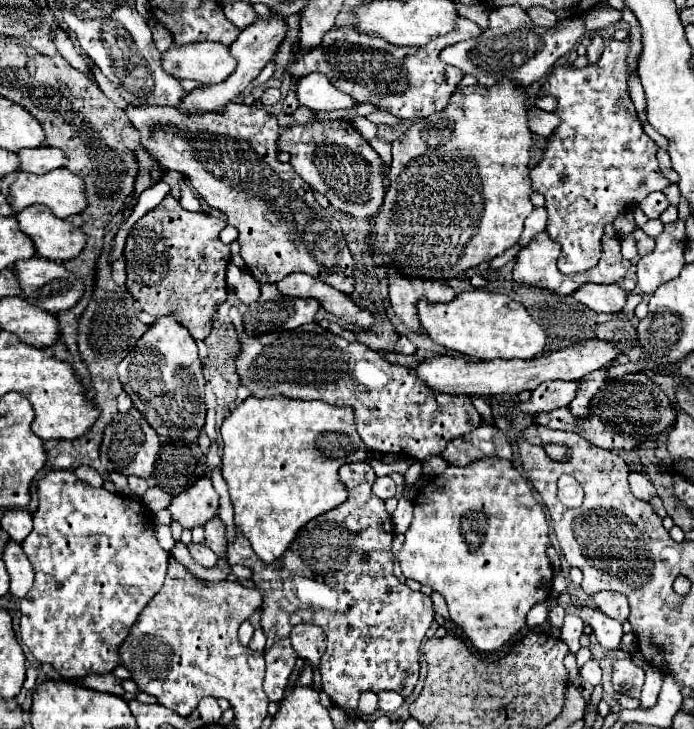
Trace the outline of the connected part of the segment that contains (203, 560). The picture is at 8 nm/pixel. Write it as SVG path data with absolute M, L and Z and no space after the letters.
M189 543L187 549L189 549L191 557L195 559L195 563L199 563L199 565L203 565L203 567L213 567L213 565L217 563L217 555L215 555L211 549L207 549L207 545Z

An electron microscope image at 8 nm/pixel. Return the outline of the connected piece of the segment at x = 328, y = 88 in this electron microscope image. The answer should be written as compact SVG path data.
M309 73L301 77L295 85L295 93L299 105L313 111L349 109L355 105L355 101L339 91L327 77L323 77L323 73Z

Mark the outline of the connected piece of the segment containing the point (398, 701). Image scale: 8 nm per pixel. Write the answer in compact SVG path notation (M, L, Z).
M383 691L383 693L379 693L379 709L385 711L385 713L391 713L391 711L399 709L403 705L403 701L405 699L399 693L395 693L395 691Z

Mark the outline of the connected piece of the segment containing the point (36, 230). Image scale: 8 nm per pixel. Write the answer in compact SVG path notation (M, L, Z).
M33 205L17 215L19 229L31 237L37 255L57 263L73 259L85 247L85 235L79 227L55 217L47 207Z

